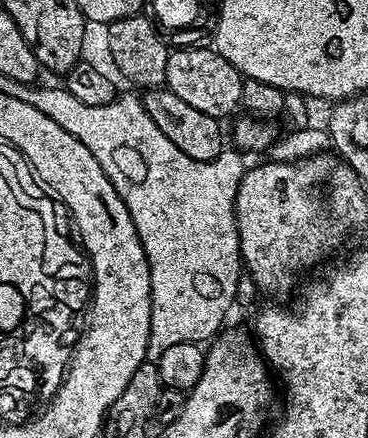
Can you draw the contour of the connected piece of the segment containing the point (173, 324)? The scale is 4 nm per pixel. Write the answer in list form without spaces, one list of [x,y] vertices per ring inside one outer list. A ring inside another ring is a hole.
[[[57,86],[33,90],[26,93],[24,99],[27,104],[39,108],[47,120],[55,120],[59,128],[67,128],[79,144],[84,144],[91,151],[91,156],[99,160],[99,168],[103,168],[111,184],[115,184],[115,192],[119,192],[123,204],[127,204],[127,212],[131,212],[131,220],[149,261],[151,276],[151,332],[146,359],[156,363],[159,356],[174,344],[208,343],[222,329],[221,321],[233,306],[241,278],[243,282],[235,200],[247,162],[233,148],[222,149],[220,156],[210,162],[191,160],[187,152],[179,152],[179,148],[159,132],[159,124],[151,120],[144,101],[138,95],[136,98],[136,93],[122,93],[112,102],[96,106],[83,104],[83,100],[71,96],[69,90]]]

